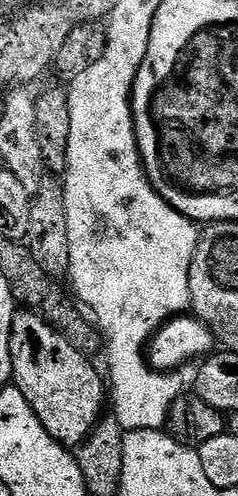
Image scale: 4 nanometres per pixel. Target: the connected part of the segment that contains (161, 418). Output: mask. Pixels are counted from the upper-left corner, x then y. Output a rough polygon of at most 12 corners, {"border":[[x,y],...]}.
{"border":[[134,77],[67,88],[67,280],[112,419],[162,431],[196,385],[144,352],[190,307],[199,228],[137,151]]}

